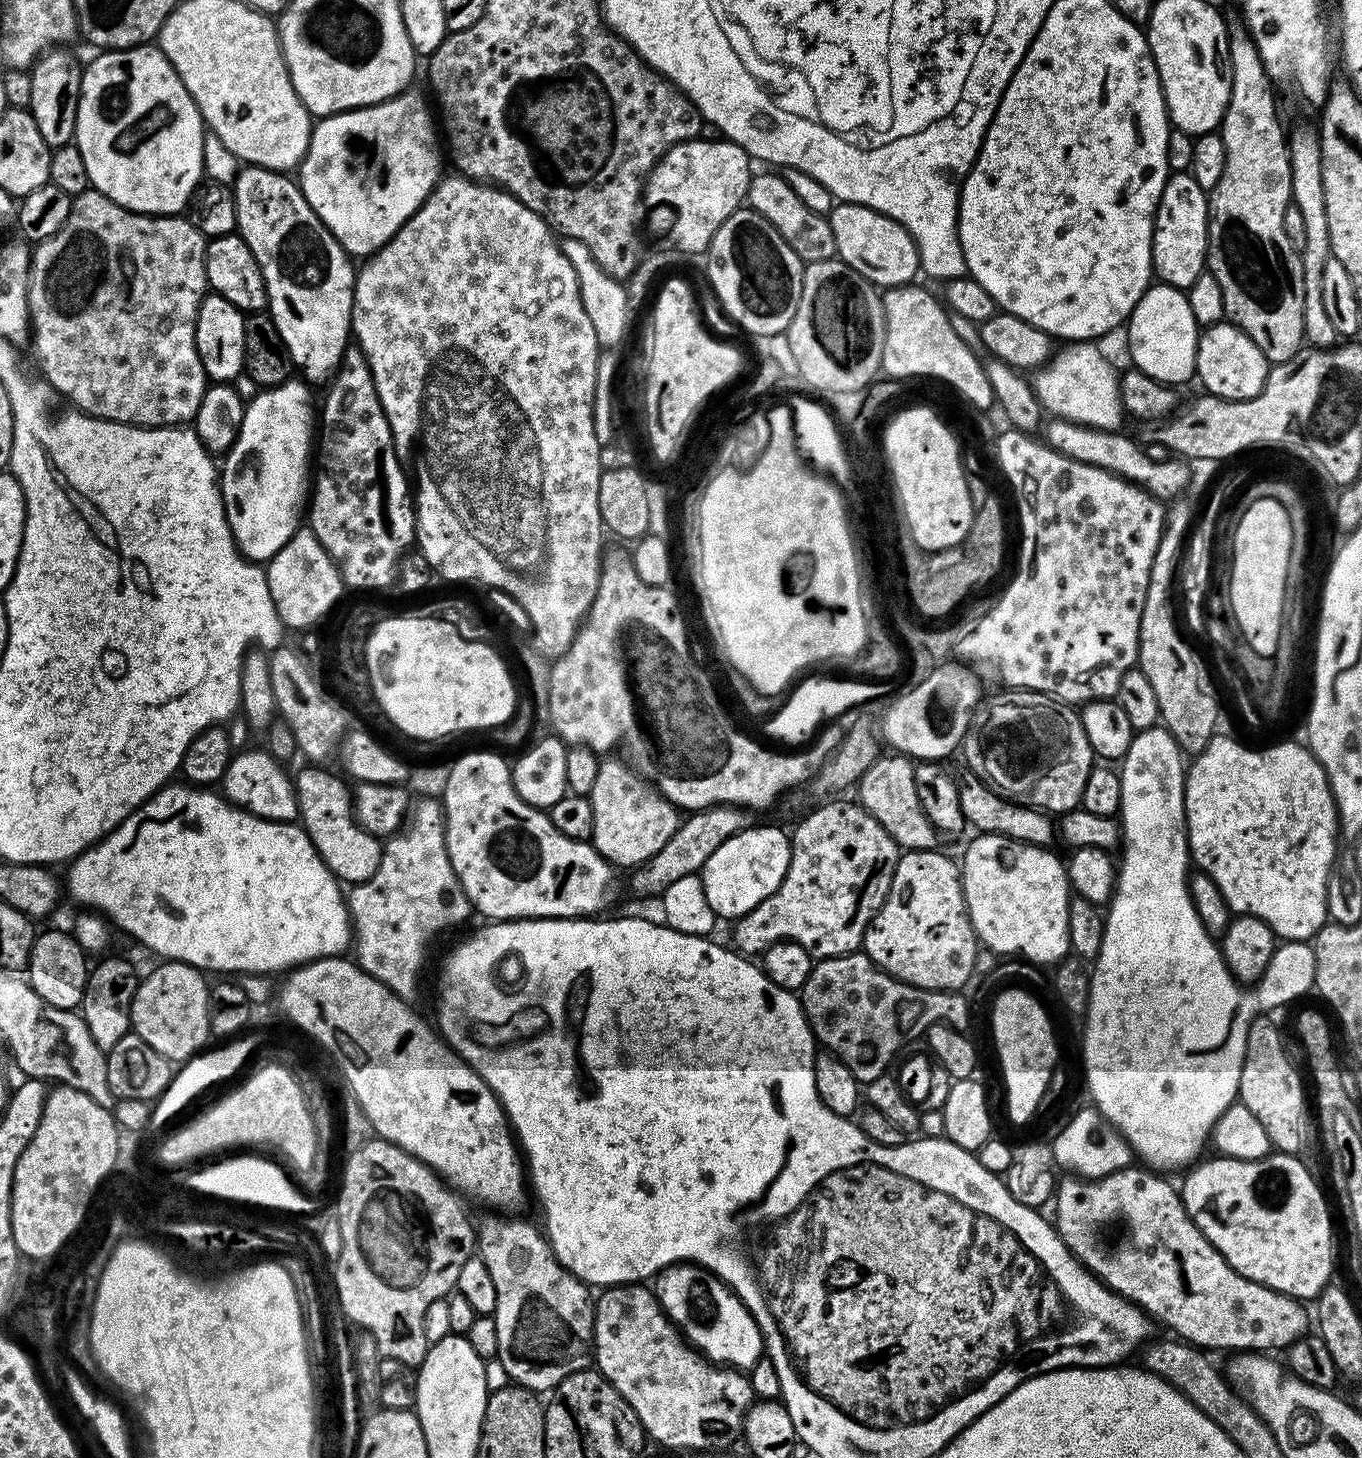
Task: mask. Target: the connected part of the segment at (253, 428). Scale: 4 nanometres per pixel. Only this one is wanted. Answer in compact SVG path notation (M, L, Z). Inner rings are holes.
M289 378L274 388L257 391L253 400L247 401L240 433L222 460L219 473L220 492L224 496L224 513L240 555L253 562L271 560L301 527L302 513L310 500L310 465L314 460L314 412L312 392L303 379Z

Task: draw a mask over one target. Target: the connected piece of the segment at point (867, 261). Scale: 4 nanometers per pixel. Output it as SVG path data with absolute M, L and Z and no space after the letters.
M837 203L828 216L834 230L836 256L862 274L871 284L885 289L899 288L913 283L921 271L920 252L912 235L901 224L857 204Z

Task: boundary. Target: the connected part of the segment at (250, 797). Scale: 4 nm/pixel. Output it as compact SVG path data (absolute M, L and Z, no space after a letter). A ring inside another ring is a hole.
M268 750L262 752L244 752L233 755L232 761L228 763L228 769L222 781L222 792L233 805L239 806L254 816L261 816L264 820L277 822L292 822L297 819L298 809L296 807L296 789L291 775L284 773L285 765L271 755Z

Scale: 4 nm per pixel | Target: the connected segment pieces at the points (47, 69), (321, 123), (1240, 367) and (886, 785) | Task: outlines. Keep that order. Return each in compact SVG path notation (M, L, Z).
M54 50L43 55L30 70L30 75L32 75L30 111L34 122L38 122L42 142L46 142L50 150L66 146L76 139L78 102L82 90L84 68L70 53L64 51L68 50Z
M405 90L398 96L392 97L390 100L384 100L380 104L373 104L367 108L354 108L351 112L335 112L332 116L326 116L315 121L312 137L308 143L308 149L304 155L304 159L298 165L298 183L306 202L310 202L310 206L314 210L314 214L318 214L318 218L323 224L329 228L334 234L334 238L340 241L340 245L345 252L353 258L371 257L372 253L378 251L395 232L404 225L412 215L419 210L424 204L425 198L431 194L432 189L440 183L442 179L442 171L440 172L440 156L442 160L442 144L438 139L438 128L434 123L434 116L428 113L428 104L413 90Z
M1231 322L1209 324L1196 343L1196 376L1204 383L1203 391L1226 401L1250 400L1263 393L1270 362L1266 354L1239 326Z
M900 754L881 755L864 769L858 781L860 797L858 803L888 831L897 845L904 850L932 850L937 847L937 829L928 821L920 799L920 789L916 786L915 775L904 776L905 757Z

